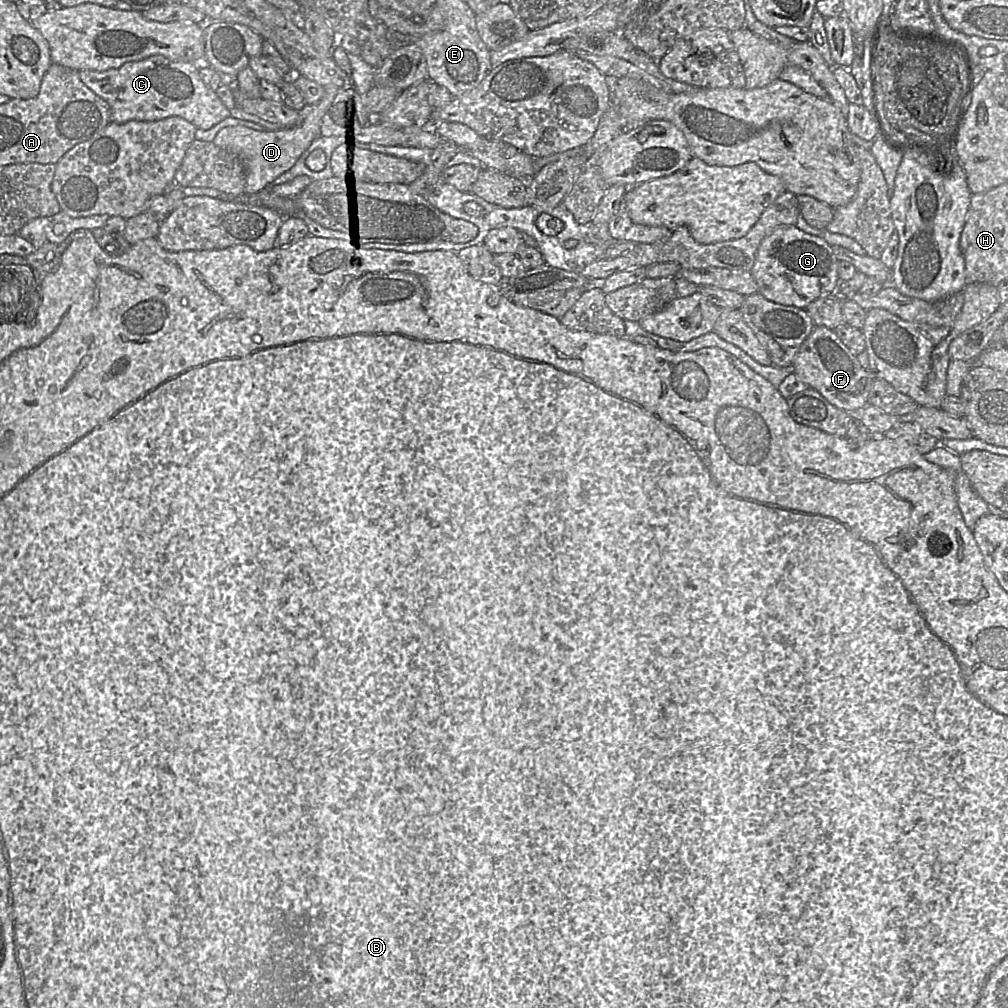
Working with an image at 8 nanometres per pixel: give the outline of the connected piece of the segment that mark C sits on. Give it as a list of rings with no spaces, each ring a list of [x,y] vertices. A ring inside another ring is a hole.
[[[154,55],[106,71],[79,70],[81,81],[110,106],[110,121],[156,121],[177,116],[208,130],[229,117],[230,110],[202,81],[197,64]]]

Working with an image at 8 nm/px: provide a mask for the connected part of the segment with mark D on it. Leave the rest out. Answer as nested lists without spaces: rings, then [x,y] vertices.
[[[327,86],[324,89],[324,95],[317,103],[305,105],[303,110],[298,112],[298,123],[290,128],[260,132],[244,126],[234,126],[223,128],[216,134],[213,143],[237,155],[245,167],[245,194],[257,194],[271,186],[270,183],[288,171],[300,155],[320,136],[321,120],[338,91],[334,86]]]

